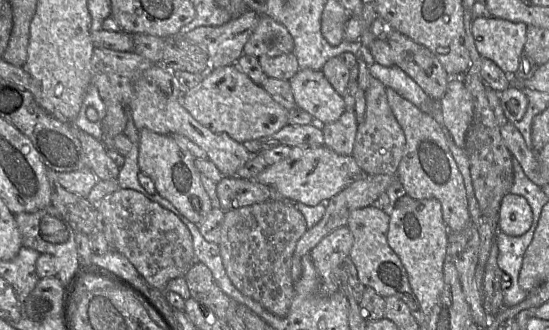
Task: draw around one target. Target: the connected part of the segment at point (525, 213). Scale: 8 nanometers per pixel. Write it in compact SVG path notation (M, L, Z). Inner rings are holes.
M511 191L507 193L501 202L499 213L499 231L510 236L521 236L531 227L533 211L528 201Z

